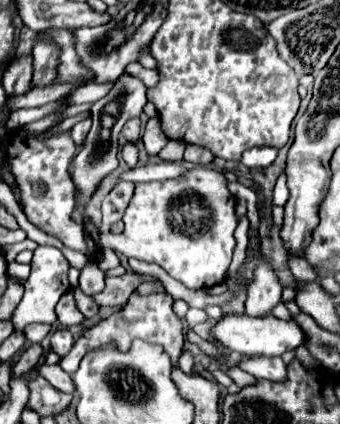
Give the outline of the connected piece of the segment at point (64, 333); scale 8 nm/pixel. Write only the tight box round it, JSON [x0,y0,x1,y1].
[51,330,73,356]

